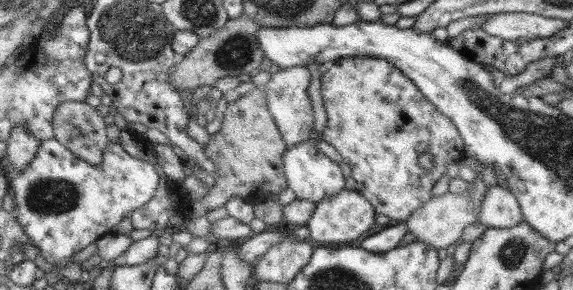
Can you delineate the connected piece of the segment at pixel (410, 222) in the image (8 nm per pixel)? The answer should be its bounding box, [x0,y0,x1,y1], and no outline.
[404,177,486,250]

